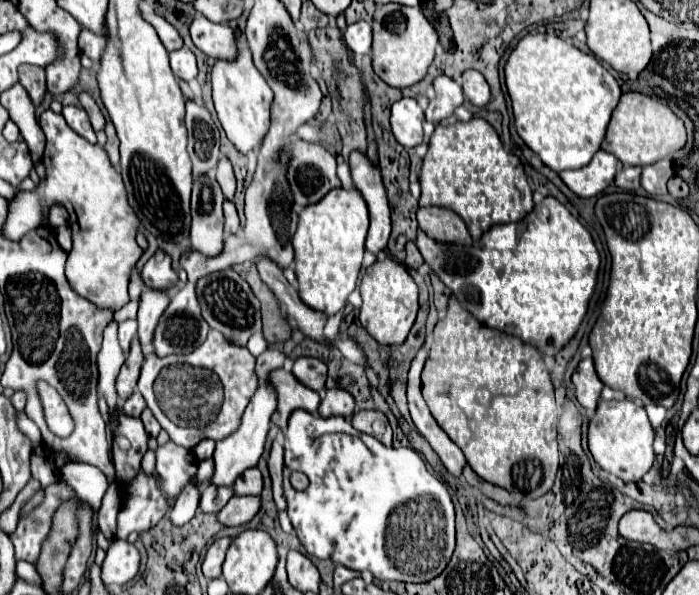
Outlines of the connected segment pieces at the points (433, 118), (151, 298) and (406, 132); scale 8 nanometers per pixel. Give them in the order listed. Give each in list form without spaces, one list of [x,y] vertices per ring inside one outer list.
[[[445,75],[437,77],[433,81],[433,87],[435,99],[429,101],[429,107],[425,109],[425,119],[431,123],[439,123],[443,119],[449,119],[453,115],[453,109],[463,103],[463,91],[459,83]]]
[[[145,289],[141,293],[141,303],[139,303],[139,313],[137,313],[137,323],[139,323],[139,343],[143,347],[149,347],[153,341],[153,331],[157,329],[157,323],[169,305],[169,299],[161,291],[151,291]]]
[[[399,99],[391,107],[391,131],[395,139],[411,149],[423,143],[423,109],[417,105],[415,99]]]

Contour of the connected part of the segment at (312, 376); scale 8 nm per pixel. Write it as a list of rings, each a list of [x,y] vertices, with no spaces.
[[[299,357],[293,365],[293,375],[309,389],[323,391],[327,379],[327,367],[315,357]]]

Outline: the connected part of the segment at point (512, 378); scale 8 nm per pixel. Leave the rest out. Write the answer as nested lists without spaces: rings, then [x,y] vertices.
[[[457,299],[449,301],[445,319],[435,325],[433,345],[423,369],[423,397],[439,427],[463,451],[471,469],[487,483],[507,491],[519,491],[527,499],[539,499],[553,487],[557,459],[557,405],[549,371],[539,351],[521,339],[489,329],[465,311]]]

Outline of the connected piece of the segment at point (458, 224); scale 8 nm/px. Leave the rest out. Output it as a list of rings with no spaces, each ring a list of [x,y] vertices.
[[[425,207],[417,211],[417,221],[431,239],[463,245],[471,243],[471,235],[463,219],[453,211],[447,211],[443,207]]]

